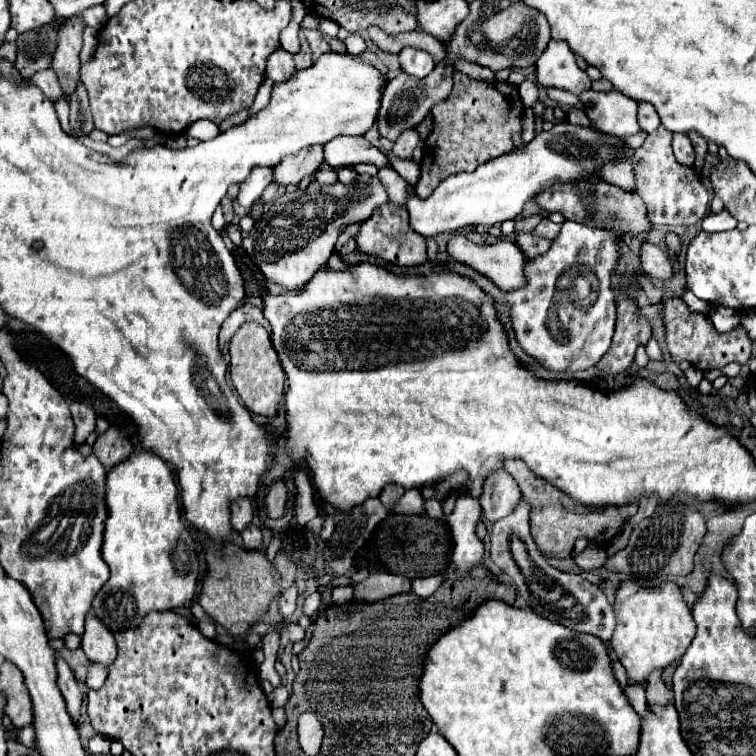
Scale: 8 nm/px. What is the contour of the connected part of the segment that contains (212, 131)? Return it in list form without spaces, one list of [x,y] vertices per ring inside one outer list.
[[[196,121],[188,127],[188,137],[196,137],[200,141],[208,141],[220,133],[220,127],[212,121]]]

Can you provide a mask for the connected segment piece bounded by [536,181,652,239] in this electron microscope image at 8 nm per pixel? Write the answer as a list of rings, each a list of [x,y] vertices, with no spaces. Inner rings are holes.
[[[596,181],[596,183],[560,183],[560,185],[554,185],[552,189],[546,189],[544,193],[538,193],[536,201],[548,213],[558,211],[564,215],[564,219],[584,223],[584,225],[604,225],[604,223],[608,225],[608,221],[612,219],[612,223],[622,233],[632,233],[638,239],[642,239],[644,233],[652,227],[646,221],[646,207],[636,193],[624,193],[624,189],[602,185],[602,181]]]

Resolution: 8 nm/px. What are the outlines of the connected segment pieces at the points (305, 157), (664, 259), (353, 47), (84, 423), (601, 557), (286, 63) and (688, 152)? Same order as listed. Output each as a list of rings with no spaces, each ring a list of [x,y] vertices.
[[[312,145],[296,155],[284,157],[274,167],[274,181],[284,187],[290,183],[300,183],[304,177],[312,175],[322,163],[324,163],[324,145]]]
[[[642,241],[640,245],[640,269],[648,275],[668,279],[672,275],[672,263],[670,257],[656,245]]]
[[[350,35],[350,37],[346,39],[346,47],[348,47],[348,53],[352,53],[352,55],[360,55],[360,53],[364,53],[366,43],[364,43],[358,35]]]
[[[72,403],[70,405],[70,411],[72,411],[72,419],[74,419],[74,425],[76,425],[76,435],[74,435],[74,441],[76,443],[84,443],[86,437],[94,431],[96,427],[96,413],[84,405],[84,403]]]
[[[588,545],[578,557],[574,557],[574,561],[580,565],[580,569],[590,571],[590,569],[600,569],[606,561],[606,551],[596,547],[596,545]]]
[[[278,47],[270,57],[268,57],[268,67],[266,67],[266,75],[272,81],[284,81],[288,79],[292,73],[296,71],[292,55],[288,51],[284,51],[282,47]]]
[[[674,133],[674,141],[672,141],[672,149],[676,159],[682,165],[692,165],[694,163],[694,149],[690,143],[690,137],[684,133]]]

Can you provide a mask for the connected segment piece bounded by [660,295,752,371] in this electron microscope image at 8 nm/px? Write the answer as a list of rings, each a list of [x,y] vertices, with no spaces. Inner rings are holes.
[[[674,295],[662,303],[660,315],[662,315],[664,327],[666,327],[666,347],[668,347],[674,363],[680,363],[686,359],[698,371],[722,369],[732,361],[736,361],[740,365],[748,363],[750,353],[752,353],[752,339],[748,337],[748,331],[744,327],[738,325],[736,329],[732,329],[728,333],[718,333],[706,315],[692,313],[690,309],[686,309],[684,299],[678,295]]]

